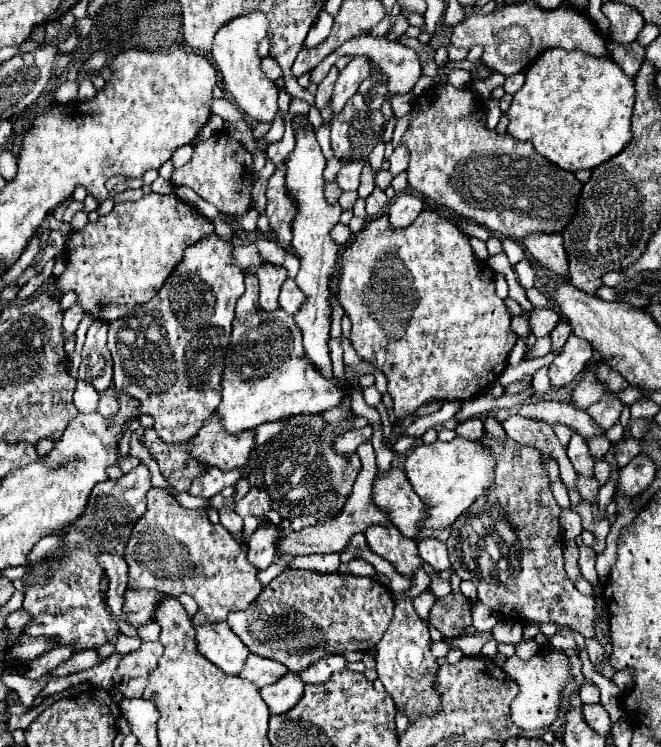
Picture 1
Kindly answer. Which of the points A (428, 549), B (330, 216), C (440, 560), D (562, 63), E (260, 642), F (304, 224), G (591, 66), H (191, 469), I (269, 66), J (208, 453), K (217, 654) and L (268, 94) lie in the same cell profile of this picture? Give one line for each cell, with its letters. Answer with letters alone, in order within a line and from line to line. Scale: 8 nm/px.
A C
B F
D G
E
H
I
J
K
L

